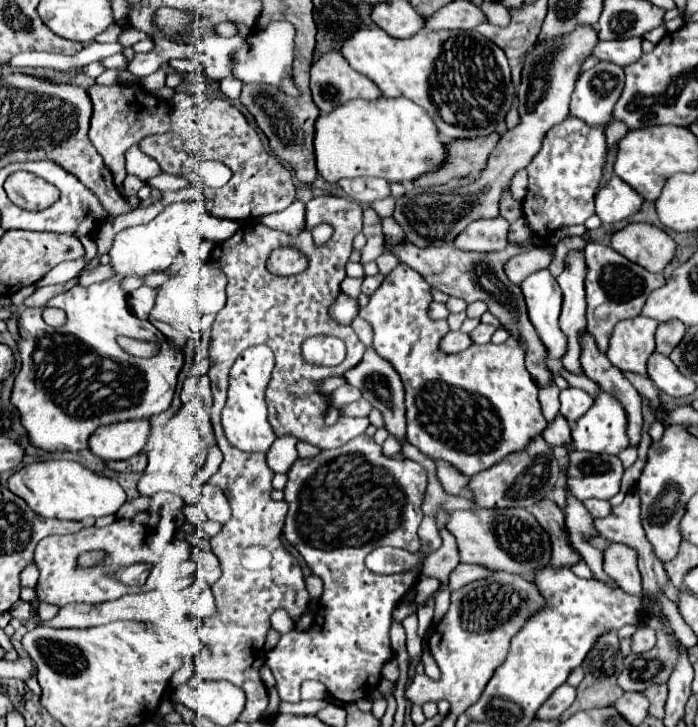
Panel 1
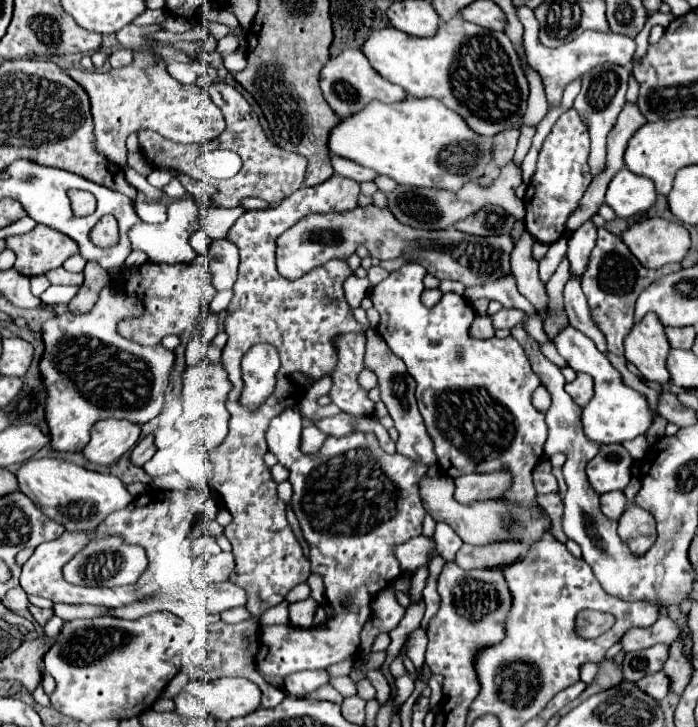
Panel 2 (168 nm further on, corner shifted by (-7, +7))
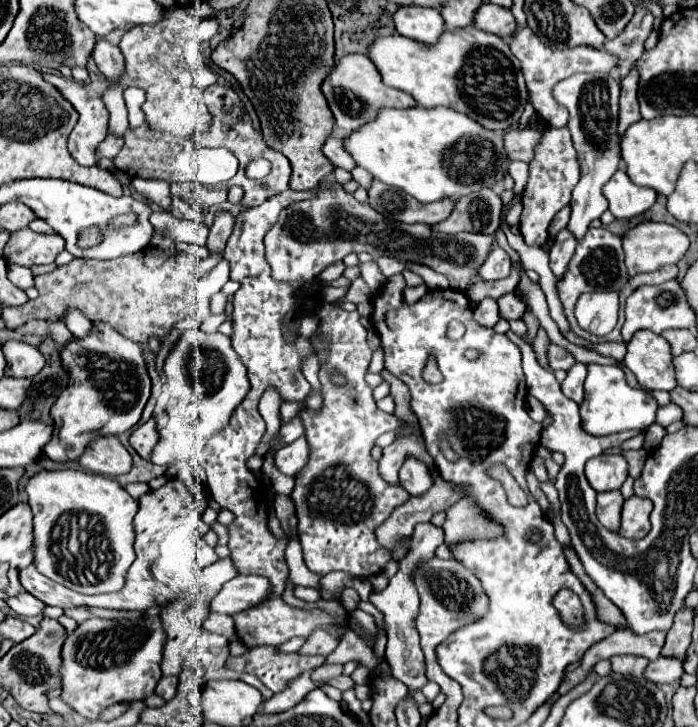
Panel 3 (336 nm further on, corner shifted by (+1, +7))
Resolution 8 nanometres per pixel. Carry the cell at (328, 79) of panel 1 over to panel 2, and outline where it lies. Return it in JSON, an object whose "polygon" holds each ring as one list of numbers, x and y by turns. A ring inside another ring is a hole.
{"polygon":[[344,50,336,58,330,58,328,64,320,70,320,88,322,88,326,102,338,114,338,118,348,118,348,116,356,114,370,100,380,100,380,102,392,104,392,102,400,102,406,98,406,92,400,86,384,80,370,66,368,58,360,50]]}

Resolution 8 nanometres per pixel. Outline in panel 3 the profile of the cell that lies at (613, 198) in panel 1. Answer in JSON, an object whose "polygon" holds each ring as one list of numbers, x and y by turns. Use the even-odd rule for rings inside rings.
{"polygon":[[618,170,606,184,604,196,610,204,610,212,616,218,634,218,644,214,656,202,656,190,648,186,636,186,624,170]]}

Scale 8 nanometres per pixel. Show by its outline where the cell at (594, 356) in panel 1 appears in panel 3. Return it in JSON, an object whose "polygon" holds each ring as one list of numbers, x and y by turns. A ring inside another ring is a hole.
{"polygon":[[560,230,560,234,554,240,554,246,550,250,550,268,556,274,556,278,562,278,562,274,566,272,566,266,574,254,576,248,576,238,572,238,570,230]]}

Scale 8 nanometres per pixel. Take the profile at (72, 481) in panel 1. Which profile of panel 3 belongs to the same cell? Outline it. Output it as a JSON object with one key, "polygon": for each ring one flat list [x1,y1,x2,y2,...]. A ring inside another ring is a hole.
{"polygon":[[42,470,30,478,26,494,34,512,34,566,40,574,82,594,116,592,124,586,126,572,136,558,132,520,138,502,114,478,80,470]]}

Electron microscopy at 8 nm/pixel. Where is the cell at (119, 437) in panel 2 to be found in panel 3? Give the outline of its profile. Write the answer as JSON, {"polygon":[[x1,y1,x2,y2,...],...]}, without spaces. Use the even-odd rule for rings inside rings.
{"polygon":[[100,436,86,448,78,464,92,474,120,476,132,468,132,456,116,436]]}

